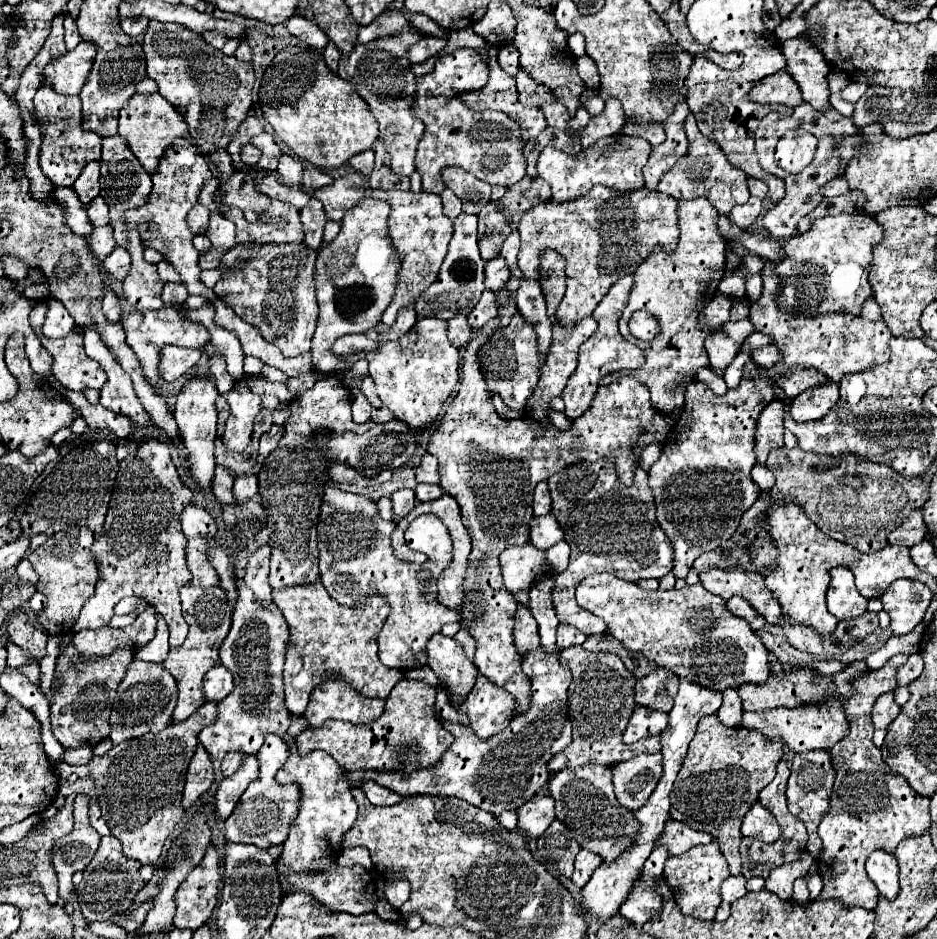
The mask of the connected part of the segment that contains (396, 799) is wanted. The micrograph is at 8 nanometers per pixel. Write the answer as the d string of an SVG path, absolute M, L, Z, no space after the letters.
M363 783L361 787L367 795L367 799L373 803L373 805L395 805L395 803L401 803L403 797L385 789L385 787L379 787L377 783Z

